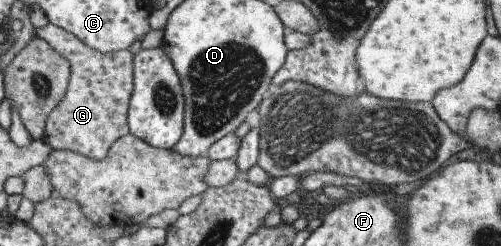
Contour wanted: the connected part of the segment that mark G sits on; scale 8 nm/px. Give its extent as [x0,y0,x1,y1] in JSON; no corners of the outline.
[35,23,133,160]

